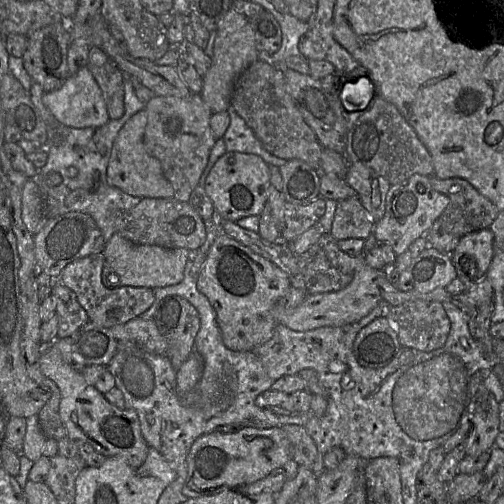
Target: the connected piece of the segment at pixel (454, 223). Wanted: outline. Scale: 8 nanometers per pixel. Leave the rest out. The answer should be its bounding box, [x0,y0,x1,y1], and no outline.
[430,176,499,238]

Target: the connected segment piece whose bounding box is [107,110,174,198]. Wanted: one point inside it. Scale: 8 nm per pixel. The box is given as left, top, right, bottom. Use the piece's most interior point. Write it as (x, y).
(131, 168)

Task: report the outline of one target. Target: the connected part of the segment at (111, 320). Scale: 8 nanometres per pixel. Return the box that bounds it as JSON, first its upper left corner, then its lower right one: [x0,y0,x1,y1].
[60,252,155,328]

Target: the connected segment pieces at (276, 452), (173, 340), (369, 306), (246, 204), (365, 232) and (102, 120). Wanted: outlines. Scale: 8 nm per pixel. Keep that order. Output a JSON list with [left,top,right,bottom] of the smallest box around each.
[[182,427,291,499],[154,295,200,371],[272,253,384,331],[204,152,269,222],[330,197,375,240],[43,67,110,128]]

